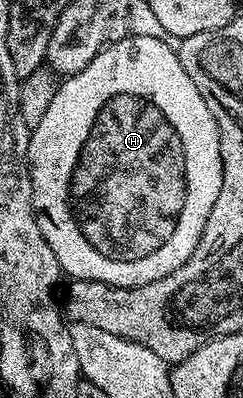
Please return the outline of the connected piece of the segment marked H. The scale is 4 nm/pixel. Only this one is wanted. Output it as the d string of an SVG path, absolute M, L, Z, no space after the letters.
M133 34L122 40L108 43L79 73L67 75L59 83L52 102L48 102L48 110L44 118L30 133L30 145L26 151L26 163L30 166L32 182L32 202L34 215L38 218L40 234L52 246L52 254L56 254L56 262L67 277L76 280L104 282L113 288L135 288L148 282L156 282L156 278L164 278L184 266L196 250L196 242L200 242L200 234L204 234L204 222L208 222L208 214L212 214L212 206L216 206L216 197L220 195L222 181L222 159L220 158L220 133L216 126L216 118L212 118L212 110L204 106L204 98L200 98L200 90L184 74L184 66L180 66L177 51L170 44L156 42L156 38L144 38Z

